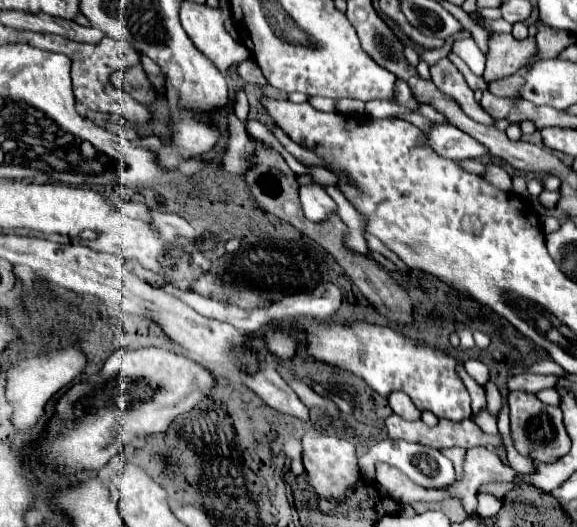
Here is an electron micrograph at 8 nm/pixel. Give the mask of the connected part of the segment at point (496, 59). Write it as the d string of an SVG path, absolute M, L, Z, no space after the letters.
M488 30L488 82L514 74L536 52L532 38L516 40L512 34Z

